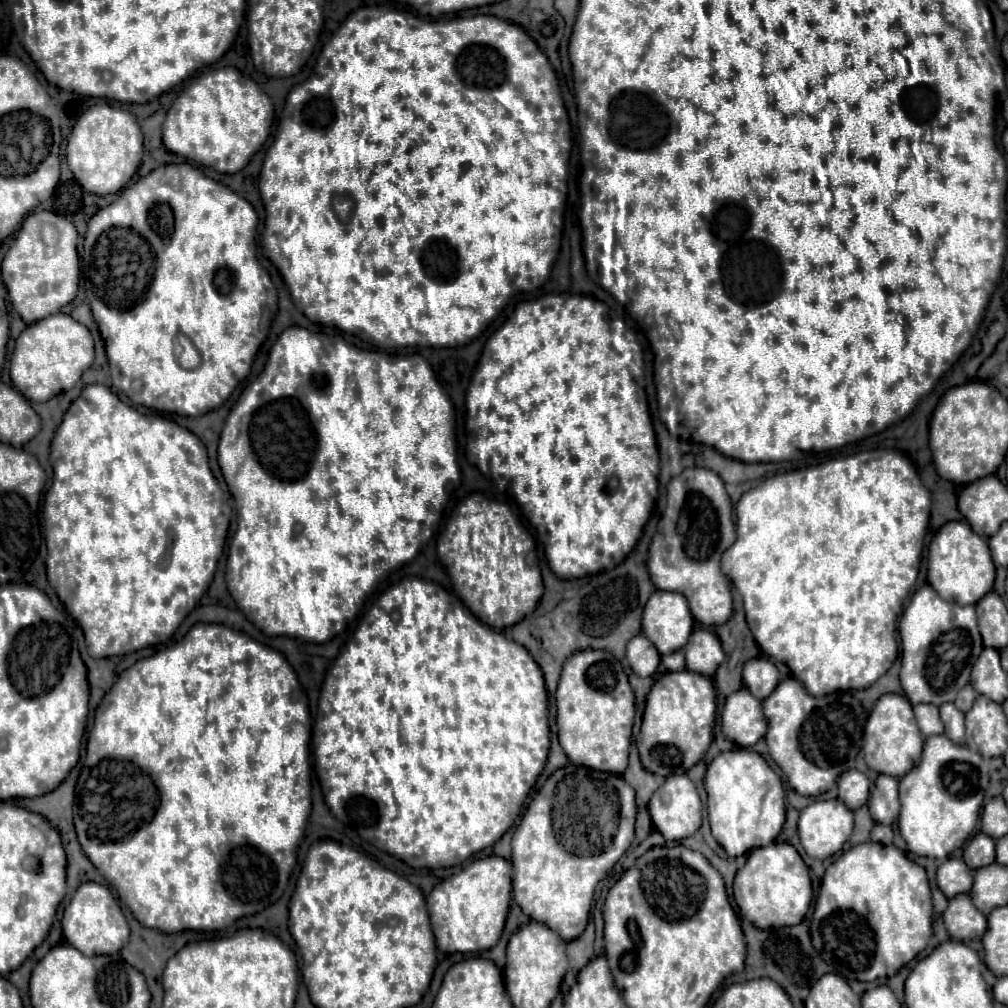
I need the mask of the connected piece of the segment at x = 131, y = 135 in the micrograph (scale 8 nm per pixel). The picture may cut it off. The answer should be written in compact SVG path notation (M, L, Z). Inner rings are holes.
M100 103L90 107L76 121L66 147L68 167L82 187L96 195L118 193L136 173L142 159L142 131L136 117L128 111Z

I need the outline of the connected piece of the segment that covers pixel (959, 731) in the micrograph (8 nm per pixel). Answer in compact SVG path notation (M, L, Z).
M942 703L940 705L940 715L942 715L942 723L946 727L944 735L952 743L962 745L964 743L964 713L958 711L954 703Z

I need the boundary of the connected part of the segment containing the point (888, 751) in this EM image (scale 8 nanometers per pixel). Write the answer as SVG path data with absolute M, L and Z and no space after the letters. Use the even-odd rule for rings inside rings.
M896 693L882 695L876 701L876 705L866 721L866 727L864 727L862 751L864 751L866 765L878 773L902 777L918 761L918 755L922 753L922 743L924 743L924 739L918 731L918 725L914 723L914 713L912 713L910 701L904 695L896 695Z

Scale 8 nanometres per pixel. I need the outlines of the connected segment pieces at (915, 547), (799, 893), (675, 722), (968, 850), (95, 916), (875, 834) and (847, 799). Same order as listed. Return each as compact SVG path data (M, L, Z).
M878 449L832 459L806 469L774 475L740 497L736 505L736 517L738 517L736 519L738 537L722 555L722 573L734 583L734 587L742 595L746 621L760 649L768 657L786 663L794 673L794 677L804 683L810 695L828 695L830 691L864 689L872 685L878 677L882 677L898 655L896 637L892 635L896 635L896 621L902 611L902 603L908 597L918 577L924 549L924 535L930 517L930 491L922 485L912 461L897 450Z
M770 843L750 851L746 865L734 879L734 901L740 907L740 915L760 929L798 925L812 903L812 883L806 863L788 843Z
M686 669L658 677L646 697L646 711L638 739L638 753L644 769L662 777L686 773L702 759L704 751L712 743L714 719L716 693L708 677Z
M982 833L974 835L968 841L968 845L964 847L964 861L972 869L994 863L994 839L990 839L988 835L982 835Z
M82 883L76 889L70 905L64 909L62 933L72 947L82 951L86 957L94 957L94 955L116 955L128 941L130 929L120 911L120 905L114 901L114 897L106 887L98 883Z
M876 823L874 829L872 829L872 833L870 833L870 841L882 843L882 845L890 845L892 837L894 837L892 827L890 825L880 825L880 823Z
M856 769L846 771L838 777L838 799L842 799L842 803L846 803L850 809L858 809L868 799L868 787L870 781L864 773Z

